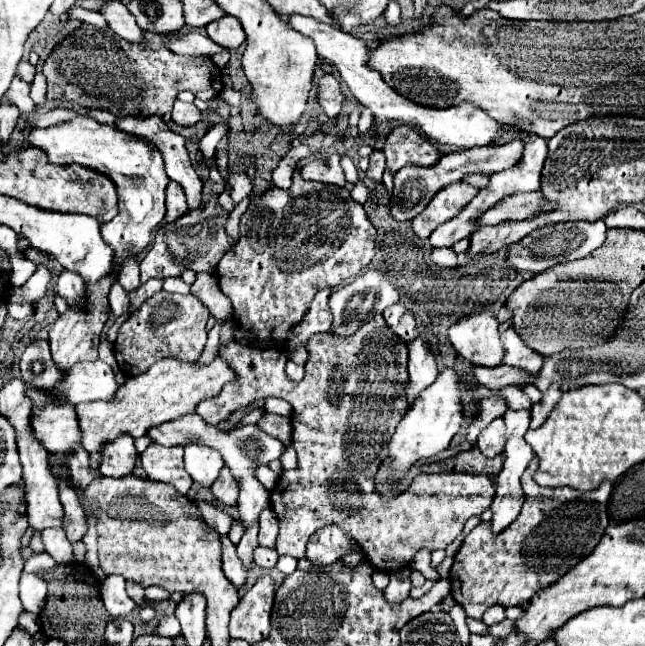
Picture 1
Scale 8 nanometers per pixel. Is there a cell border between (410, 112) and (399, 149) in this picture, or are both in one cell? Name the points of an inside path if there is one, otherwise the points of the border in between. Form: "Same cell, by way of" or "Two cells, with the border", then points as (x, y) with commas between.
Two cells, with the border (403, 124), (416, 127), (423, 136), (426, 136), (432, 142), (436, 142), (438, 145)

